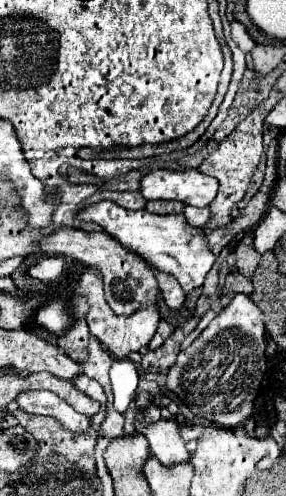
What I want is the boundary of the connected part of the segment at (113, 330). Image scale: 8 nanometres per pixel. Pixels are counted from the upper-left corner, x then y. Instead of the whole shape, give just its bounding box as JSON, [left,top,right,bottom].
[79,269,159,357]

